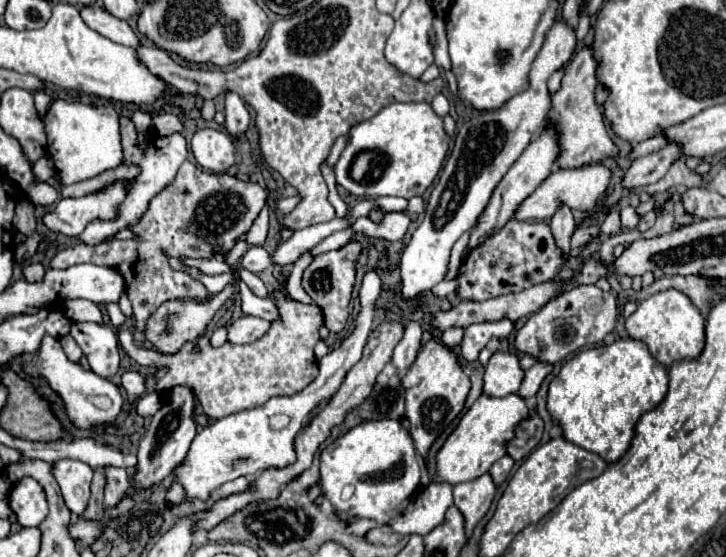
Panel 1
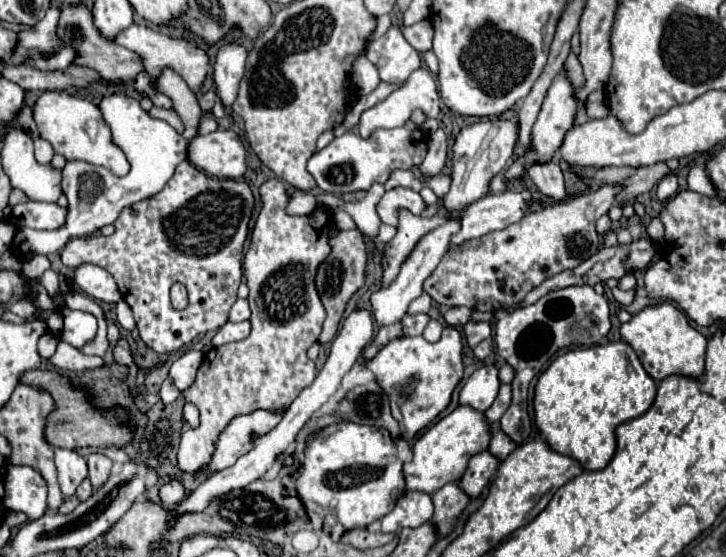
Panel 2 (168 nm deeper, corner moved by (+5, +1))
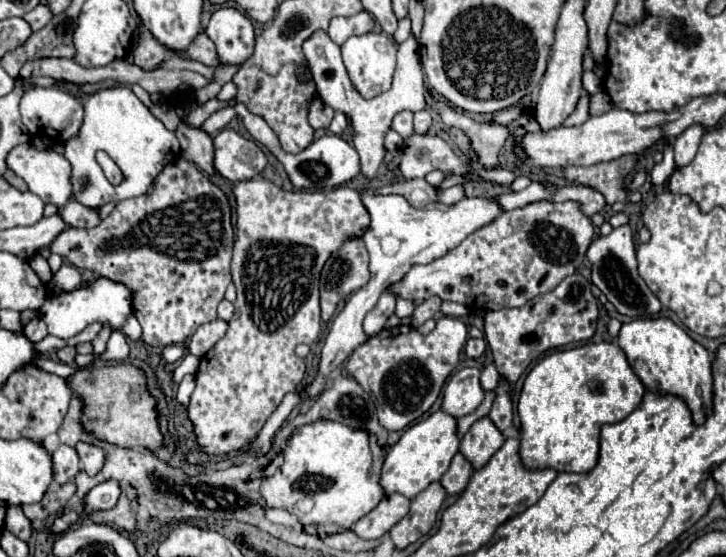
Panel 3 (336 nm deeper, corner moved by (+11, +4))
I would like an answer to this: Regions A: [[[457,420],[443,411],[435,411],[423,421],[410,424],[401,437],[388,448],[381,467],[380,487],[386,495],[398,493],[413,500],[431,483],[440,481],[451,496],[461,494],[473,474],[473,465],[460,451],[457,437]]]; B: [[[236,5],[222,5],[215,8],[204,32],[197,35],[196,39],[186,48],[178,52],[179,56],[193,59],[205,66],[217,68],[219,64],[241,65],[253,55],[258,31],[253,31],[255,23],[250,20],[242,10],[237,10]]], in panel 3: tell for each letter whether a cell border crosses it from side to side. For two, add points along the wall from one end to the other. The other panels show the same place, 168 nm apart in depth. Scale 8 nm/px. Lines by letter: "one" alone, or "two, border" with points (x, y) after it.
A: two, border (459, 449), (452, 457), (448, 468), (442, 474), (440, 480)
B: two, border (204, 31), (216, 48), (217, 58), (220, 63)

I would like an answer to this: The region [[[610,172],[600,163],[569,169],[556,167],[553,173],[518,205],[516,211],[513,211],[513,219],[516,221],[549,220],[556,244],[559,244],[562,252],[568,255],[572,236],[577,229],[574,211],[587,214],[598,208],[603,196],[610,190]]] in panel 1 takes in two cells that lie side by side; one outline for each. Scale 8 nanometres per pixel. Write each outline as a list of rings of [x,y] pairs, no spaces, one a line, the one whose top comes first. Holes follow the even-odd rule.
[[[600,163],[569,169],[556,167],[553,173],[518,205],[516,211],[513,211],[513,219],[516,221],[549,220],[562,203],[567,204],[573,211],[585,212],[585,214],[594,212],[603,196],[610,190],[610,172]]]
[[[562,203],[557,207],[556,213],[549,218],[549,221],[556,244],[559,244],[562,252],[568,255],[572,236],[577,229],[577,220],[575,220],[573,209]]]

